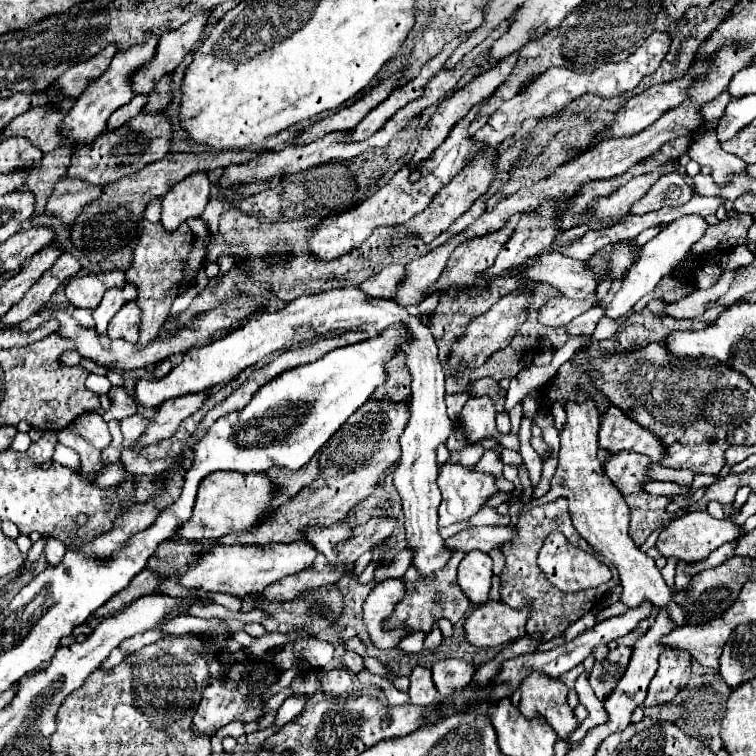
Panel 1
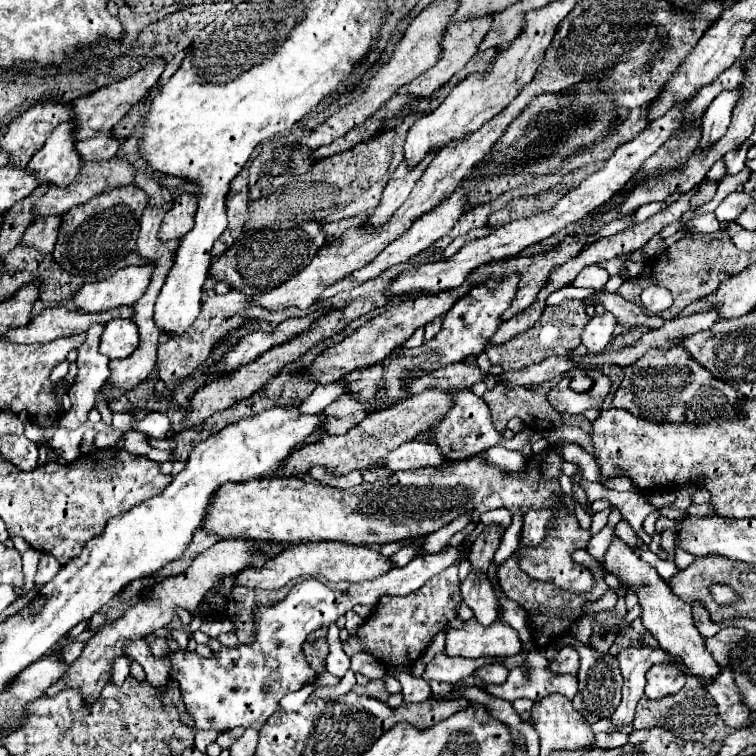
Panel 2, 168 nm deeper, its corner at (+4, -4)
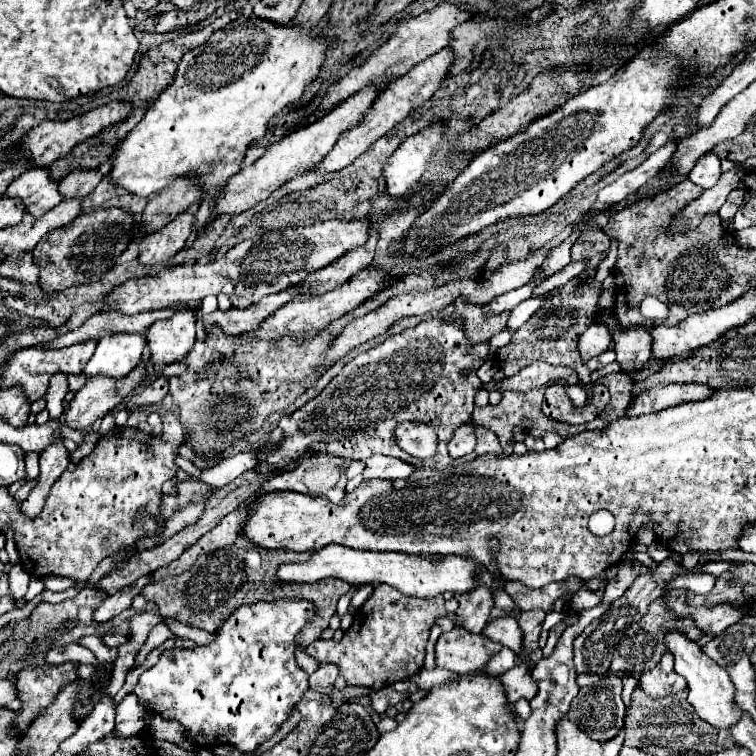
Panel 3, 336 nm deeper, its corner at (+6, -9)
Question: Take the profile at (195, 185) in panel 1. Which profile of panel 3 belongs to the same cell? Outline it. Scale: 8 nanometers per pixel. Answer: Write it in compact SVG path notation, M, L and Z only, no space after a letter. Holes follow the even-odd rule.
M184 211L176 219L172 219L164 229L146 235L140 241L140 263L154 265L164 263L172 255L176 255L192 235L194 229L194 215Z

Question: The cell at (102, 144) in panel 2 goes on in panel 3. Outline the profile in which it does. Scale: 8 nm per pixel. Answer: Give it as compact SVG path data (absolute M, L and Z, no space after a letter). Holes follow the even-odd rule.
M74 169L60 181L60 191L64 197L72 195L90 195L94 187L100 183L102 171L96 169Z

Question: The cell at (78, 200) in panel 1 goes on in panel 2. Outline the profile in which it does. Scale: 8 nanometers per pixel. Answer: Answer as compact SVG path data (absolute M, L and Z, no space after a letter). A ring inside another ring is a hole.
M50 216L50 220L34 220L24 232L20 244L34 246L40 254L50 256L56 244L58 230L60 230L60 216Z

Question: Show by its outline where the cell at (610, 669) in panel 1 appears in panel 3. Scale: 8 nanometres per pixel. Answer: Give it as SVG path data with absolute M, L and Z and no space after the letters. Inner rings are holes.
M608 671L604 679L600 679L596 685L590 687L582 687L580 693L574 697L568 717L572 723L576 723L588 737L596 739L596 741L608 741L610 737L614 737L622 725L624 725L624 715L626 715L626 705L622 703L622 681L614 671Z

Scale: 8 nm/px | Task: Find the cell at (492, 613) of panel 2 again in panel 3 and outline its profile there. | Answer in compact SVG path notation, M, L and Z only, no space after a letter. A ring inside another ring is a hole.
M514 617L494 619L484 627L482 633L492 641L510 647L516 655L520 655L524 661L528 661L528 655L524 653L524 645L522 645L522 629Z

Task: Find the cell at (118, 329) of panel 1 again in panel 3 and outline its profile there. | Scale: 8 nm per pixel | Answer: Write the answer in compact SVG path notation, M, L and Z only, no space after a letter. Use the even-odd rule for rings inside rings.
M116 333L98 339L96 353L84 367L84 373L94 375L110 375L110 377L124 377L128 375L142 359L146 345L144 335L132 333Z

